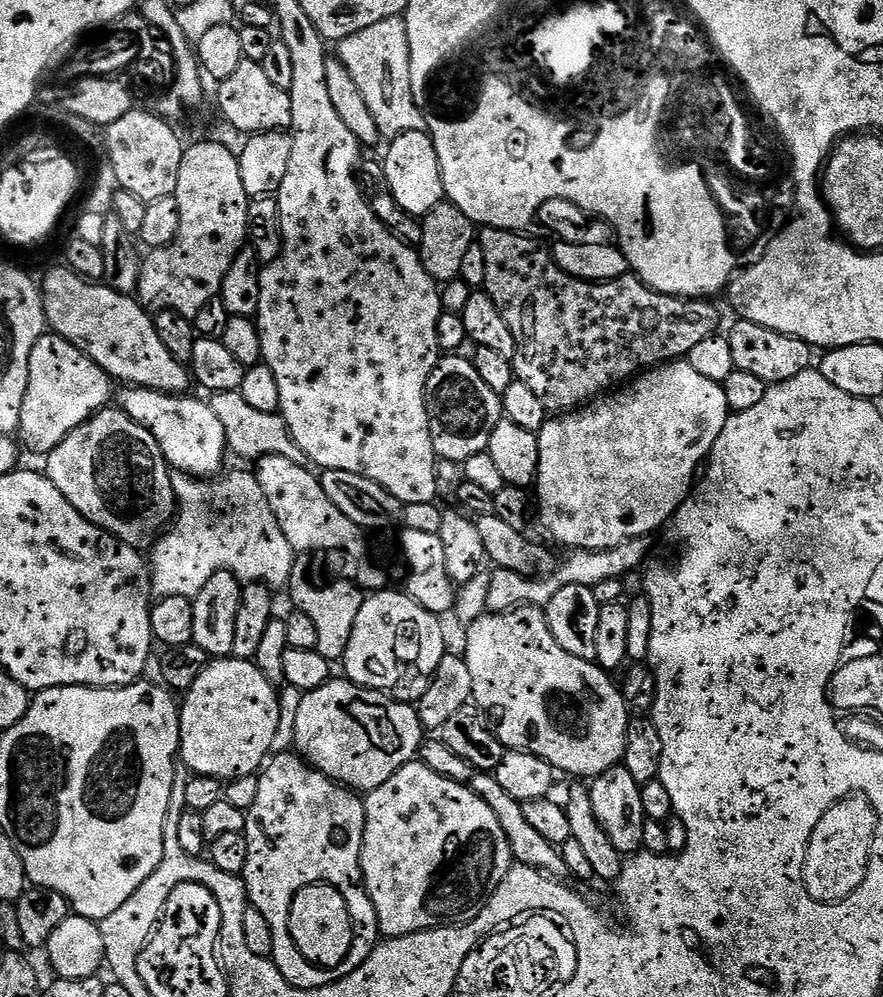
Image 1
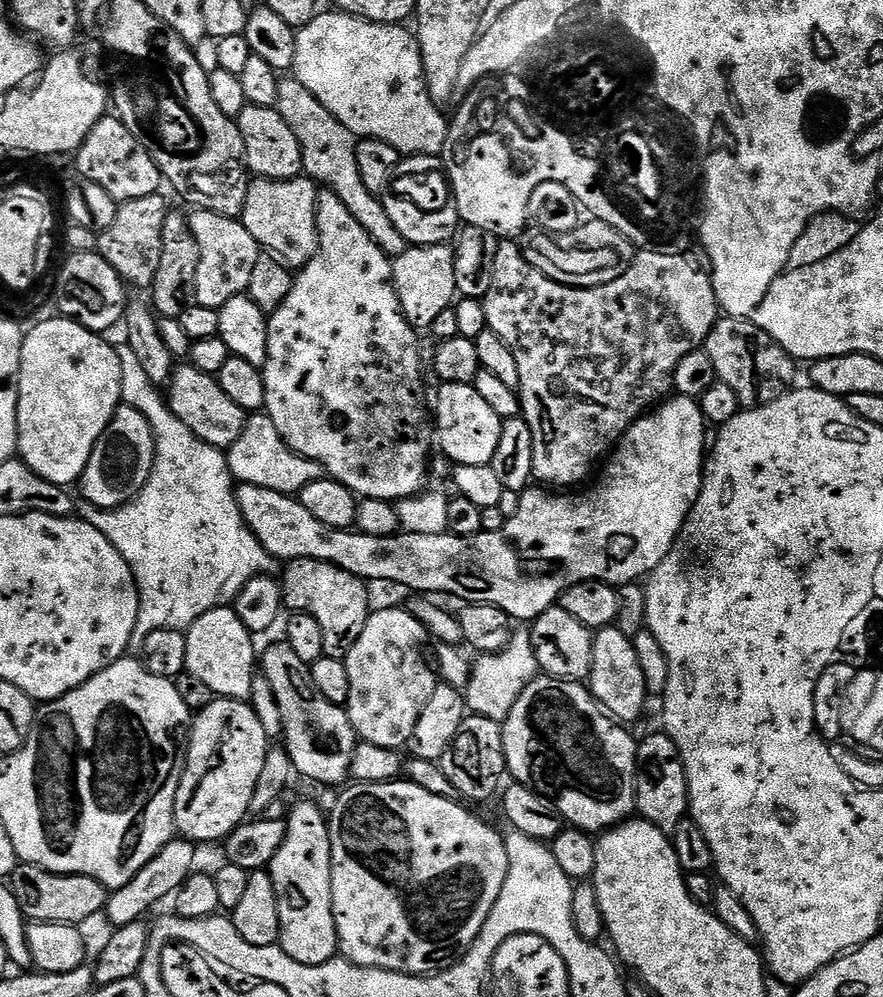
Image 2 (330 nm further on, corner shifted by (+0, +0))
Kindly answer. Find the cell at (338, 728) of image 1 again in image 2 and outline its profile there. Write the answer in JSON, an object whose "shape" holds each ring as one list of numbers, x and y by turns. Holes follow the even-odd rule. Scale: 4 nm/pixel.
{"shape":[[286,642,272,644,265,652,263,649,262,674,270,682,274,698,278,698,284,727,282,744,288,750,293,769,320,784,343,785,352,771,352,755,358,743,347,711,339,704,326,702,326,698,318,694,310,665,302,662]]}

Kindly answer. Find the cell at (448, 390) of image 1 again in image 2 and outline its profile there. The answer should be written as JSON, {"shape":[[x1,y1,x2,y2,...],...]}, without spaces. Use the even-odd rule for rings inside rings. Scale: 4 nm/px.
{"shape":[[475,383,439,385,434,400,434,436,445,457,456,466,489,466,498,442,502,439,504,421,478,394]]}

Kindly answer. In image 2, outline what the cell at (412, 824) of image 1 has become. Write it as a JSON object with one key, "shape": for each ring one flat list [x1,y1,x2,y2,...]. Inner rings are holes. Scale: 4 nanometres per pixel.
{"shape":[[397,778,386,784,356,782,351,786,353,788,343,789,345,792,337,798,336,805,332,812,330,808,328,816,332,859,332,909,338,934,339,955,363,968,390,970,407,976,430,976,454,966,460,961,460,957,466,954,474,938,478,938,482,922,486,922,494,902,498,902,498,894,502,894,502,886,508,873,508,851,504,845,504,836,496,833,486,821,479,820,474,813,467,812,459,799,438,798,438,794,430,794,430,790,422,790,422,786,414,786,407,778]]}

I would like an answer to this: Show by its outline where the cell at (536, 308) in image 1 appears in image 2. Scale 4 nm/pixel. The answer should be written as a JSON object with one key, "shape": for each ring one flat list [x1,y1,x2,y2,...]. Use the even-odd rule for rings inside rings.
{"shape":[[504,238,497,243,494,250,494,270,490,281,490,290,486,290,482,301,486,310,487,331,498,334,498,338,502,338,502,342,506,342,506,346,510,346,510,351,514,353,514,362,518,362,520,410,523,420,530,426,530,434,534,434,533,477,541,485,568,490,571,489,568,488,571,484,582,483,591,474,592,467,600,459,603,461,615,449,633,422,657,407,673,391,674,370,678,370,678,362,682,362,682,358,686,358,686,354,703,349,704,343,708,341,710,330,714,330,716,321,721,319,722,309,712,284,711,273,698,268,686,257,674,254,675,252,670,250,663,252,637,251,629,268,620,277,614,278,613,281,606,282,604,285,577,288,551,280,542,270,536,269,527,261,524,256,524,248,520,244,519,246,516,244,519,243,515,239]]}

